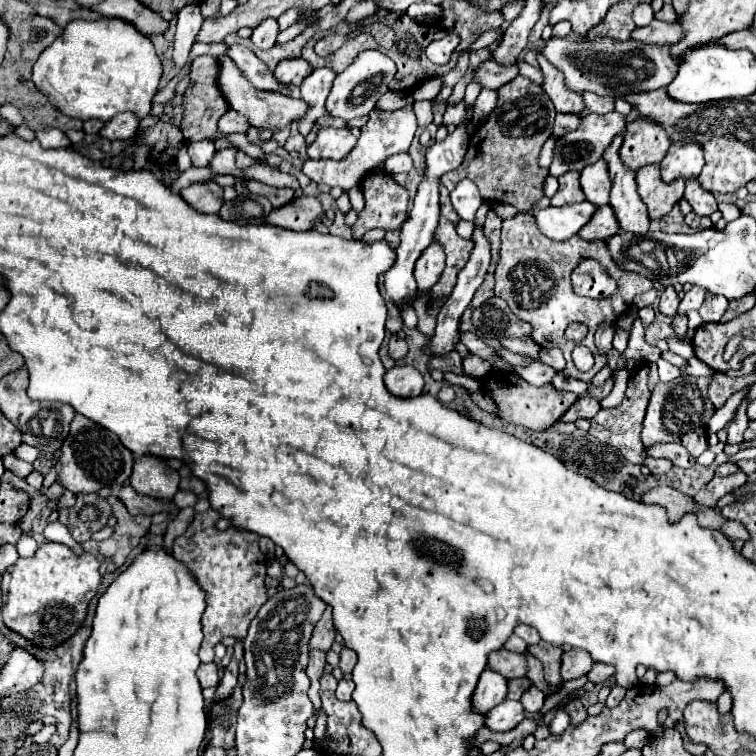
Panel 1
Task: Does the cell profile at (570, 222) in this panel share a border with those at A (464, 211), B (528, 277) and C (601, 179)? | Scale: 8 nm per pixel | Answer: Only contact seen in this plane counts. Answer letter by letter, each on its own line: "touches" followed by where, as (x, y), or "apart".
A: apart
B: touches (550, 237)
C: touches (591, 202)

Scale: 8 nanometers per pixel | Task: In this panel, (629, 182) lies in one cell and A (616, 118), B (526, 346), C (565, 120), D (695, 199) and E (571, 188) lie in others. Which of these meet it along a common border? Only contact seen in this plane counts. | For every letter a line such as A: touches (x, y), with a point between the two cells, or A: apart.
A: touches (609, 143)
B: apart
C: apart
D: apart
E: apart

